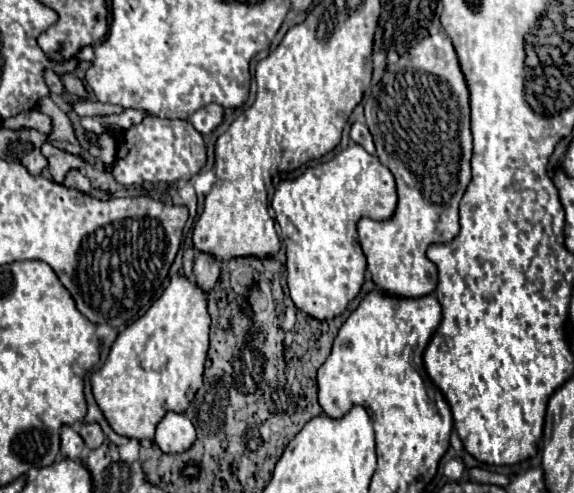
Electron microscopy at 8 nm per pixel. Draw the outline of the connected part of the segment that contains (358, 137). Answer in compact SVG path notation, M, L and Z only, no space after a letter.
M356 122L356 124L352 126L352 130L350 130L350 138L352 138L356 144L360 144L366 152L376 154L376 148L374 148L374 142L372 142L372 134L368 132L366 124Z

